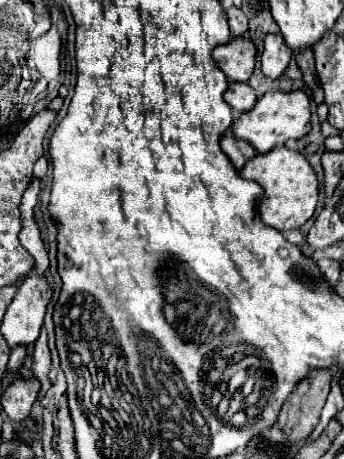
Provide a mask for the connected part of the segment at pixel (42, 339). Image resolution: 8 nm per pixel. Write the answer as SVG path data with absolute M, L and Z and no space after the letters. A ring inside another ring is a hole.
M43 329L33 349L33 375L41 381L41 395L45 395L45 391L51 387L49 377L47 377L49 369L51 369L51 353L47 347L47 331Z

